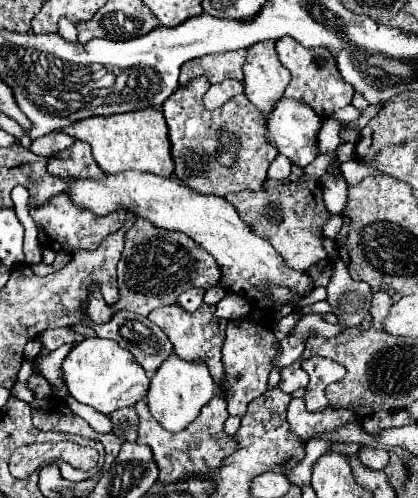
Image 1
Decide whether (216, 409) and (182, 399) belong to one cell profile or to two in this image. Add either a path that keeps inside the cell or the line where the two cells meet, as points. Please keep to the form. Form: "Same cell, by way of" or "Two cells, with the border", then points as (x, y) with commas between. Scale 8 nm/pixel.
Two cells, with the border (186, 429), (198, 417), (202, 407), (205, 407), (206, 403), (211, 401), (212, 397), (218, 393)

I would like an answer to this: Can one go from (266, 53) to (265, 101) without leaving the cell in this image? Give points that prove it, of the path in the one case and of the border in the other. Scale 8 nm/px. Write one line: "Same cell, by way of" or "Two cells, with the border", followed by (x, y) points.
Same cell, by way of (267, 89)

